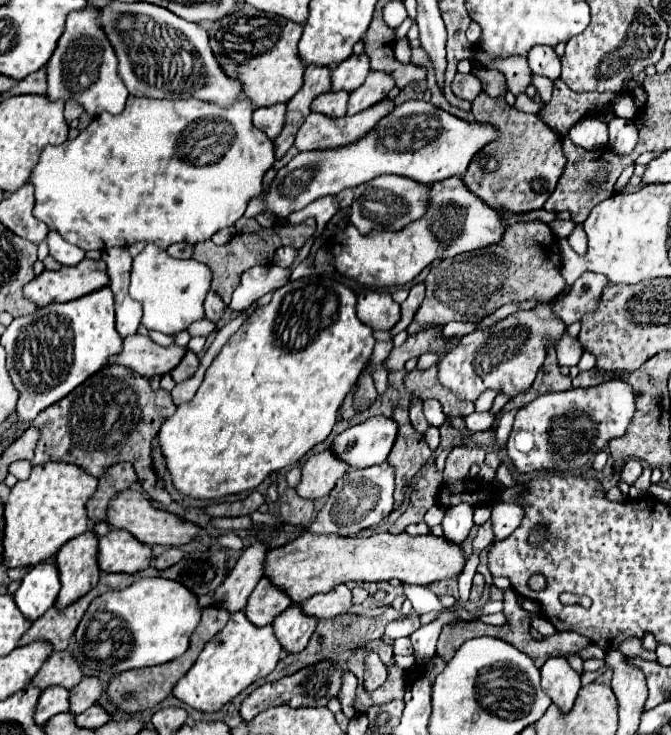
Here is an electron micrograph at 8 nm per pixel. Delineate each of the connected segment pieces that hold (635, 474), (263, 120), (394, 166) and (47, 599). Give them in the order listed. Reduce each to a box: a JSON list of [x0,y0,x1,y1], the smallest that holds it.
[[620,459,642,485],[252,103,286,141],[244,101,498,219],[14,563,60,619]]

